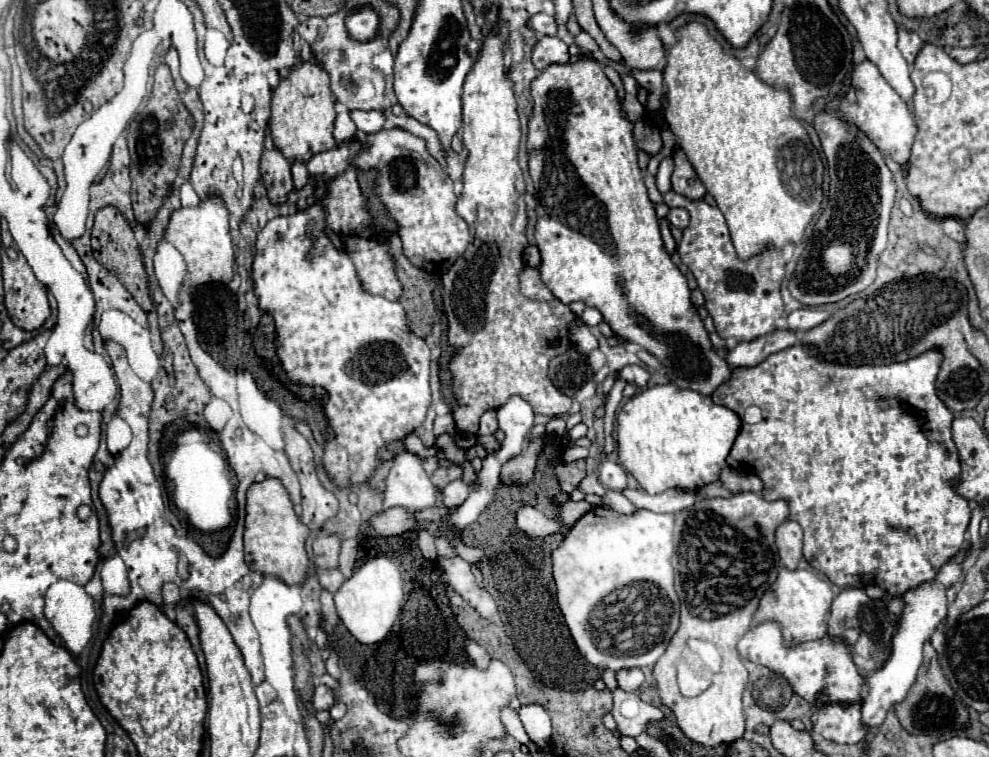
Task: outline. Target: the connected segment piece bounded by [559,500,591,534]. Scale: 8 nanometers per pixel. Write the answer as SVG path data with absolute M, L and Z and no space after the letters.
M573 500L565 502L565 504L559 508L561 520L563 520L563 534L567 534L567 532L571 530L571 526L573 526L583 514L587 514L587 510L591 510L591 506L589 506L585 500L583 500L583 502L573 502Z

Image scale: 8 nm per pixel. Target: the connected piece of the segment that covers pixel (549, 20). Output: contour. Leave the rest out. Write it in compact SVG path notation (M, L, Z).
M543 12L535 14L535 16L531 18L529 26L531 26L531 30L535 30L539 36L555 36L555 34L557 34L557 28L559 28L559 26L555 24L555 18L553 18L551 14L543 14Z

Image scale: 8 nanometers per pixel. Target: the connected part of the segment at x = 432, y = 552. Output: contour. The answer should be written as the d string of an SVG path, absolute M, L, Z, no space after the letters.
M421 530L421 532L417 534L417 546L419 546L419 550L423 552L425 558L433 560L433 558L437 556L437 550L435 550L435 538L433 538L427 530Z

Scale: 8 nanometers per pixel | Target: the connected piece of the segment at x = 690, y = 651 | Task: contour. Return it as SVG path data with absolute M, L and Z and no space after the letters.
M691 640L683 658L677 662L677 680L683 696L699 696L707 686L711 686L711 676L719 672L721 658L719 650L711 642Z

